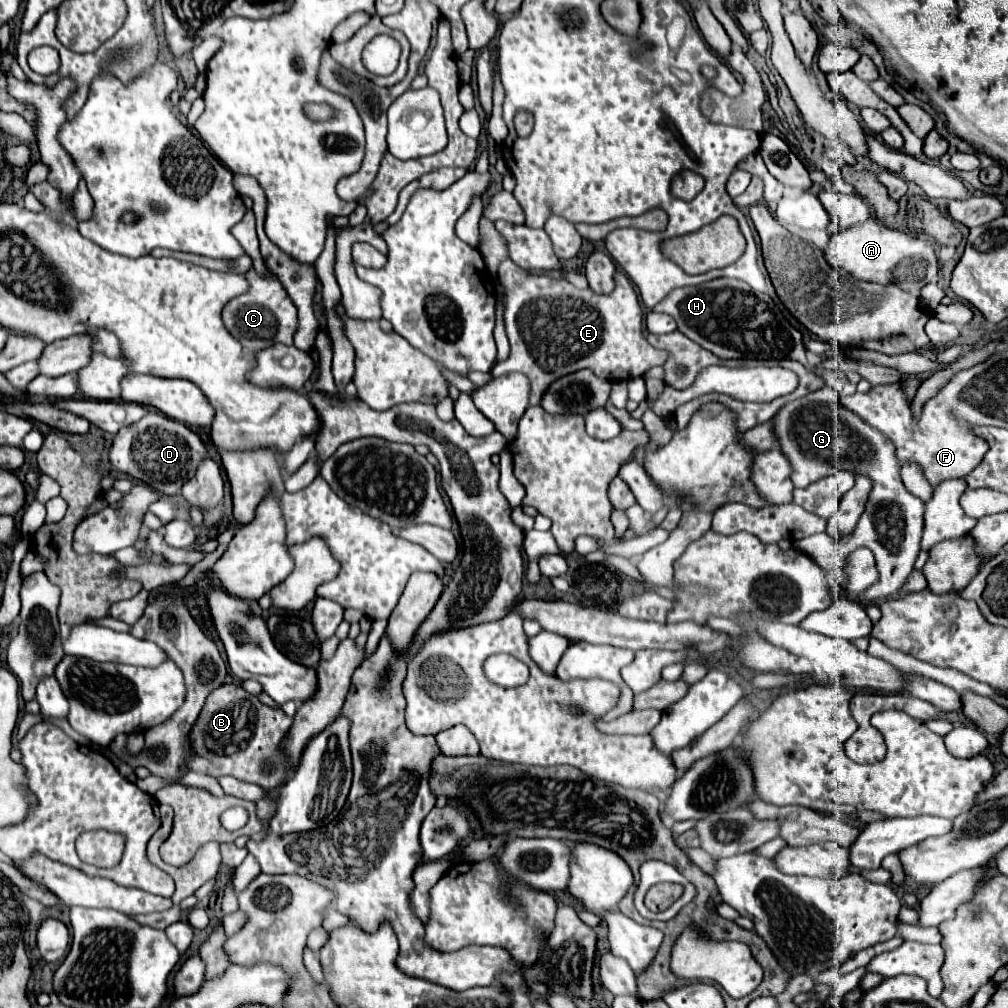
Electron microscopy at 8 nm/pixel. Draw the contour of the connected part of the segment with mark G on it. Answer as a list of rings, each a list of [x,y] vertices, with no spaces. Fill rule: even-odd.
[[[821,388],[817,392],[809,392],[807,396],[793,400],[785,404],[775,416],[773,416],[773,432],[779,442],[781,452],[791,464],[791,480],[795,486],[805,488],[807,484],[817,482],[819,478],[833,474],[837,470],[851,470],[853,474],[863,474],[871,478],[873,488],[869,492],[867,508],[855,526],[853,534],[841,544],[837,544],[837,554],[833,554],[833,562],[841,558],[841,578],[835,574],[831,576],[835,584],[845,590],[847,576],[845,576],[845,566],[847,566],[847,556],[857,550],[857,548],[869,548],[875,554],[875,566],[879,572],[879,580],[871,584],[863,594],[861,602],[875,602],[875,600],[885,600],[887,596],[893,596],[907,580],[907,576],[913,572],[917,554],[919,554],[919,544],[921,544],[921,534],[923,534],[923,512],[925,504],[913,496],[911,492],[905,490],[899,470],[901,464],[895,454],[893,442],[877,428],[869,426],[861,416],[851,412],[841,404],[841,398],[835,396],[831,402],[827,400],[827,390],[831,388]]]

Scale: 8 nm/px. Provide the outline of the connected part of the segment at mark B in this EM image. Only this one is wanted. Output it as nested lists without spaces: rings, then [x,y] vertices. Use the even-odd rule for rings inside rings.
[[[227,682],[209,694],[193,730],[189,732],[189,740],[191,740],[193,752],[195,752],[189,760],[189,768],[193,772],[215,776],[215,778],[217,776],[233,776],[237,780],[253,782],[261,788],[275,788],[277,784],[281,784],[285,780],[285,774],[289,770],[289,762],[279,768],[275,764],[285,758],[279,752],[279,744],[285,738],[291,724],[293,724],[293,718],[285,716],[281,712],[281,708],[269,708],[269,706],[261,704],[257,696],[245,692],[237,682]],[[265,766],[271,766],[271,772],[265,772]]]

